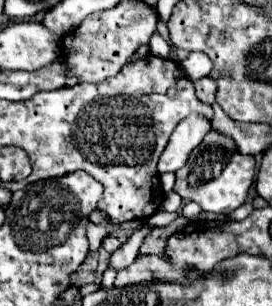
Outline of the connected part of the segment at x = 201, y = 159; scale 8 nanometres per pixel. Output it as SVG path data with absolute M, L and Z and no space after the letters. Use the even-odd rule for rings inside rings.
M211 130L203 142L189 154L187 164L175 172L175 192L183 200L197 202L205 212L213 214L231 214L235 208L239 208L247 200L249 186L253 184L253 172L255 172L255 158L245 156L237 150L237 144L233 138Z

